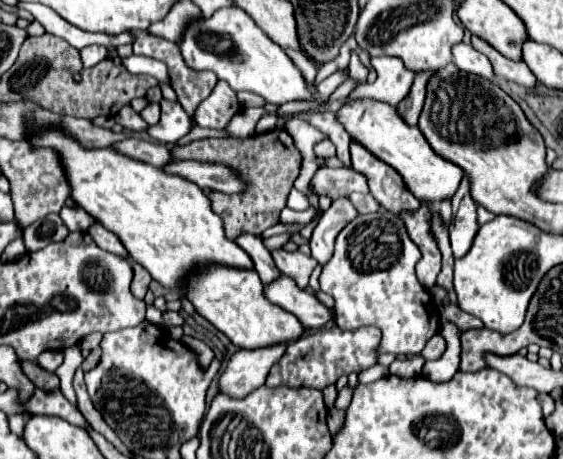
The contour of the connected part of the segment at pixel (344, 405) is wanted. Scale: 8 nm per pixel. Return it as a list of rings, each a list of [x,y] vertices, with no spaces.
[[[346,385],[343,389],[338,392],[337,399],[335,401],[335,407],[338,409],[347,409],[351,403],[353,396],[353,390]]]

